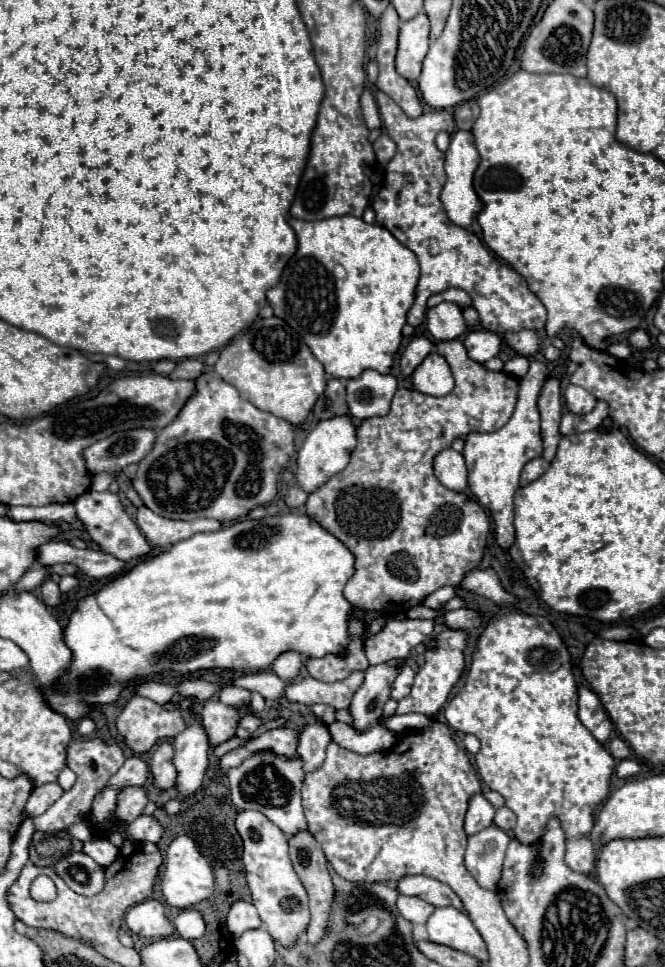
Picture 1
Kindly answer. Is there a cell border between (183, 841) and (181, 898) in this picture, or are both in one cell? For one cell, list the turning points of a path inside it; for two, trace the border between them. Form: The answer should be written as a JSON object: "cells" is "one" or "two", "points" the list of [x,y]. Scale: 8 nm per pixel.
{"cells":"one","points":[[191,866],[179,884],[185,895]]}

